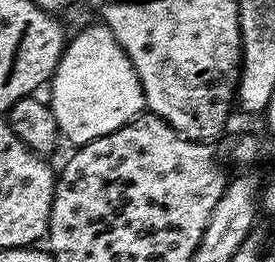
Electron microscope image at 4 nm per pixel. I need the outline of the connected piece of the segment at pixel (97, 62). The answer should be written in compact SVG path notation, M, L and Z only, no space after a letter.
M103 24L84 29L64 46L64 53L50 82L52 114L60 128L60 136L72 147L79 147L118 131L126 123L145 112L142 83L124 53L124 48Z

